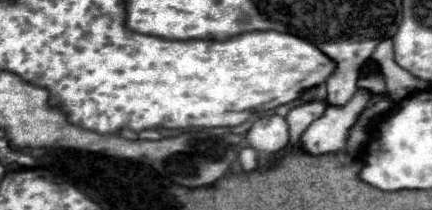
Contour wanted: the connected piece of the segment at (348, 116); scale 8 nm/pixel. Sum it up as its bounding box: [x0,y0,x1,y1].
[301,88,371,156]

